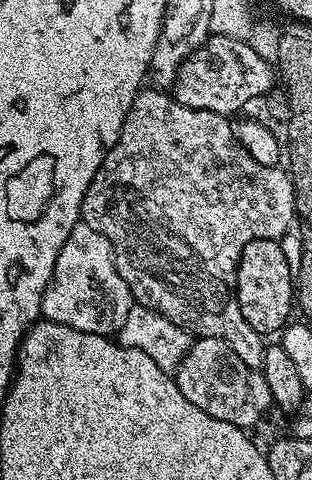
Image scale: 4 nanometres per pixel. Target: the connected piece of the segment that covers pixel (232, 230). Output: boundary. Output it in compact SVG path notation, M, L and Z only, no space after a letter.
M155 86L145 87L134 98L130 110L126 114L126 122L122 126L122 134L118 138L116 145L104 155L102 166L98 174L90 182L86 190L86 198L82 202L80 211L83 223L94 226L98 234L110 242L114 250L114 262L118 266L118 274L122 274L122 282L130 286L132 299L139 307L149 308L174 322L179 328L188 329L193 337L213 336L222 342L226 342L246 362L246 366L257 370L262 366L264 358L264 349L266 340L261 333L254 330L242 318L242 306L238 306L236 297L236 271L242 250L250 242L255 240L280 240L280 238L290 232L296 220L296 195L292 185L291 175L280 166L262 166L250 155L240 144L236 137L236 130L233 121L227 116L219 116L210 110L194 110L190 106L182 106L167 91L161 90Z

